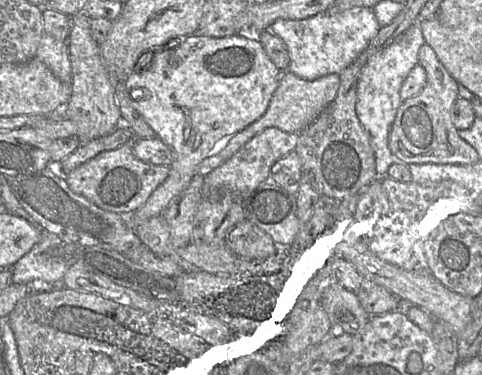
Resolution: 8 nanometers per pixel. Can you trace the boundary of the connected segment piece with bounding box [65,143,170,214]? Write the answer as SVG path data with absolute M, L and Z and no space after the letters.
M132 143L105 151L80 165L66 177L69 188L99 208L117 214L132 214L145 204L153 191L169 175L169 167L152 165L136 158Z

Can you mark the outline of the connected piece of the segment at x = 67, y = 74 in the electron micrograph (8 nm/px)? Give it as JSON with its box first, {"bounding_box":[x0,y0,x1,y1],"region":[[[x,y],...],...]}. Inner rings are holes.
{"bounding_box":[35,34,71,83],"region":[[[43,34],[35,57],[43,62],[61,82],[71,83],[71,62],[66,41],[59,41]]]}

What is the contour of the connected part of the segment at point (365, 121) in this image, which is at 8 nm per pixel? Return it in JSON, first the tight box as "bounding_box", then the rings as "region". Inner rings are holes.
{"bounding_box":[356,23,425,179],"region":[[[413,23],[407,30],[402,32],[395,40],[385,49],[373,56],[362,69],[360,79],[357,87],[356,97],[356,114],[362,124],[364,130],[369,135],[371,144],[375,150],[377,163],[378,163],[378,175],[379,179],[389,179],[397,170],[407,169],[400,166],[393,155],[391,150],[391,138],[393,135],[393,127],[396,120],[396,116],[402,100],[400,98],[400,90],[402,84],[409,72],[419,64],[418,51],[419,48],[425,43],[422,30],[419,23]]]}

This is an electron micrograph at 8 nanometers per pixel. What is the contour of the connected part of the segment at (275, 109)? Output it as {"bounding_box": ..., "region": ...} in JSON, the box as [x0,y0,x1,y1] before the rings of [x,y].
{"bounding_box":[196,71,341,176],"region":[[[288,71],[282,72],[279,84],[274,91],[266,112],[260,119],[243,130],[224,138],[219,143],[219,149],[210,153],[198,166],[196,175],[205,176],[222,165],[238,152],[253,137],[268,128],[278,128],[287,133],[300,133],[312,124],[319,115],[335,100],[340,87],[341,77],[336,74],[327,75],[317,80],[309,81]]]}

